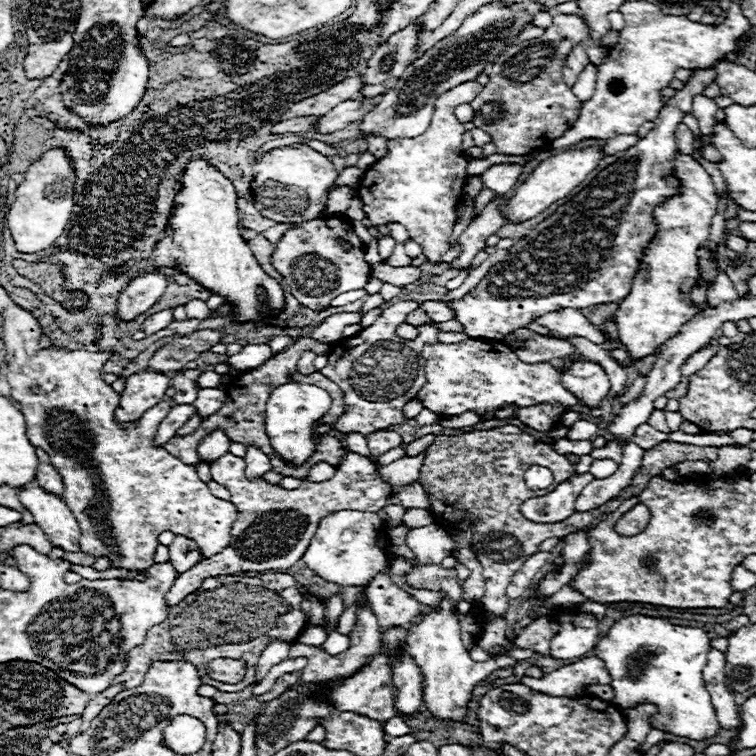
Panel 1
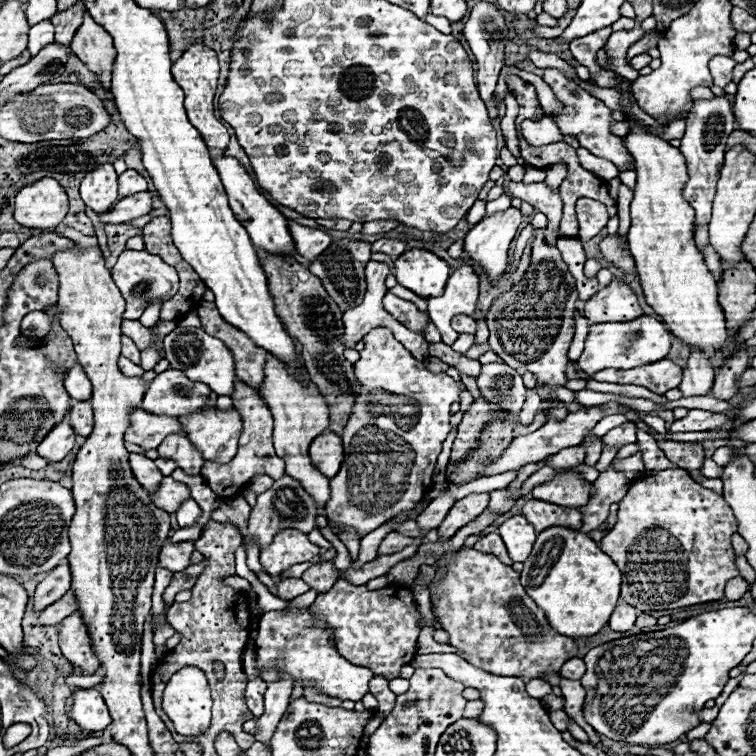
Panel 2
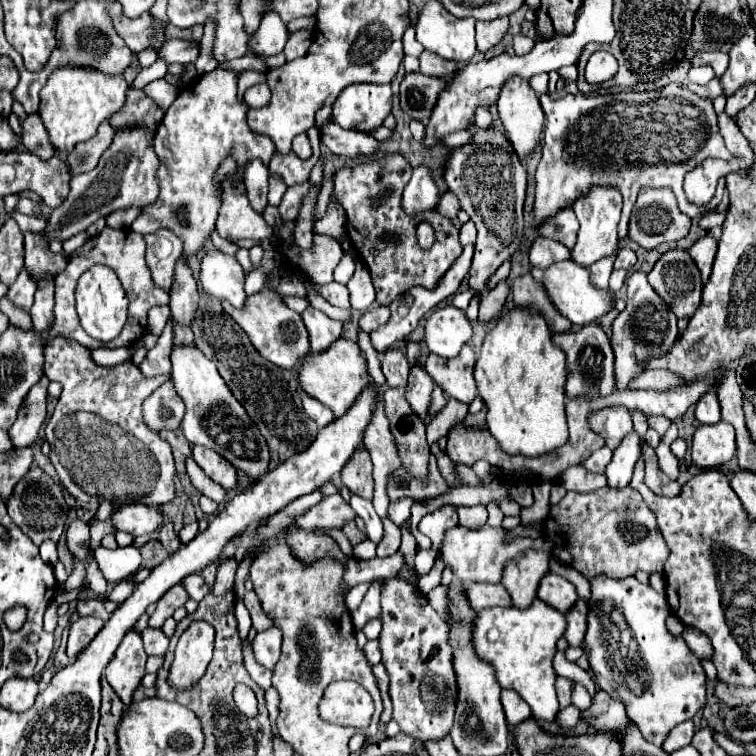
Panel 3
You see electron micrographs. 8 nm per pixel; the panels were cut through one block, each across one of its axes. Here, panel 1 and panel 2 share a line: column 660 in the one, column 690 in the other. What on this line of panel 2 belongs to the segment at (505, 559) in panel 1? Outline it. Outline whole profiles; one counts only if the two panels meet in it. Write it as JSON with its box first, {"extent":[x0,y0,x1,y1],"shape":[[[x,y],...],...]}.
{"extent":[650,430,704,472],"shape":[[[656,430],[650,432],[660,448],[664,450],[666,458],[674,464],[678,464],[680,468],[692,472],[692,470],[700,470],[702,462],[704,462],[704,448],[700,442],[674,442],[670,440],[670,434],[660,434]]]}

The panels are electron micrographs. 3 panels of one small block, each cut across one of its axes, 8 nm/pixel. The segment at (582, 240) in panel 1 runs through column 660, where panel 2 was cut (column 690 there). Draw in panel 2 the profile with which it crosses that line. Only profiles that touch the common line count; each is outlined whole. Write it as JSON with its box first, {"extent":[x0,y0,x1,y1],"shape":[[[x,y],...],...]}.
{"extent":[680,94,736,226],"shape":[[[726,94],[712,96],[710,100],[694,100],[694,106],[688,112],[686,134],[682,138],[680,152],[686,158],[686,166],[688,166],[688,174],[690,174],[690,180],[684,188],[684,196],[696,210],[696,222],[694,222],[696,226],[710,222],[712,202],[714,202],[714,194],[716,194],[716,182],[720,176],[722,160],[724,160],[724,144],[726,144],[726,138],[730,136],[730,132],[734,130],[734,122],[736,122],[734,110],[732,110],[732,104],[726,98]]]}

